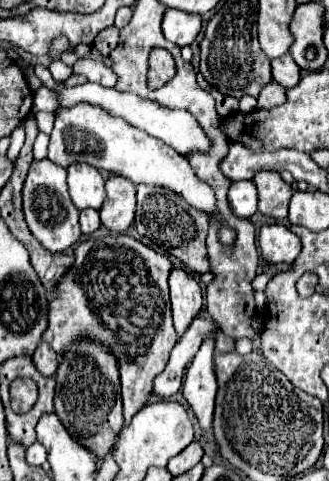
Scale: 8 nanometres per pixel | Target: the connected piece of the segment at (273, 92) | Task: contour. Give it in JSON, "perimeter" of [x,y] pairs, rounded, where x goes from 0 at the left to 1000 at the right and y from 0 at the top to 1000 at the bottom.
{"perimeter":[[[824,168],[824,173],[812,173],[812,177],[799,181],[799,189],[787,193],[787,202],[781,202],[781,222],[787,222],[787,227],[824,227],[824,222],[836,222],[836,218],[848,218],[848,214],[866,214],[866,185],[860,185],[848,173]]]}

